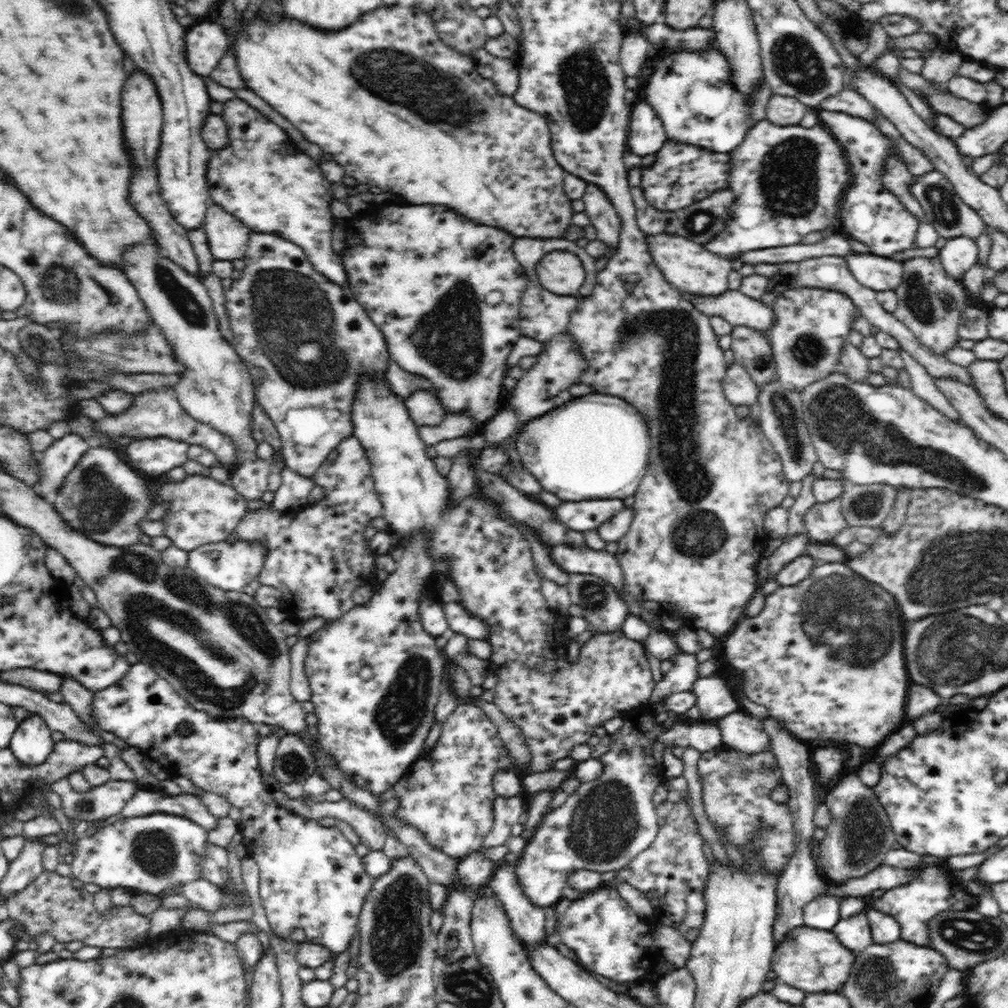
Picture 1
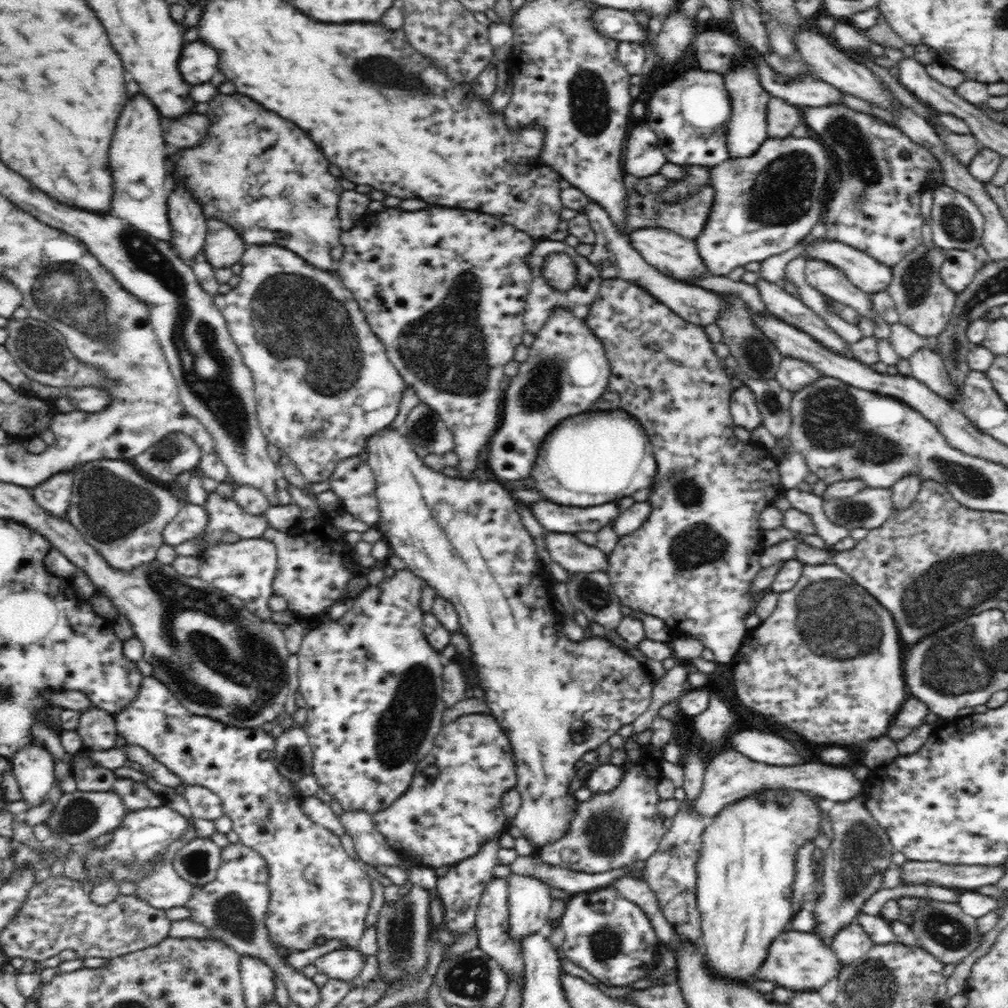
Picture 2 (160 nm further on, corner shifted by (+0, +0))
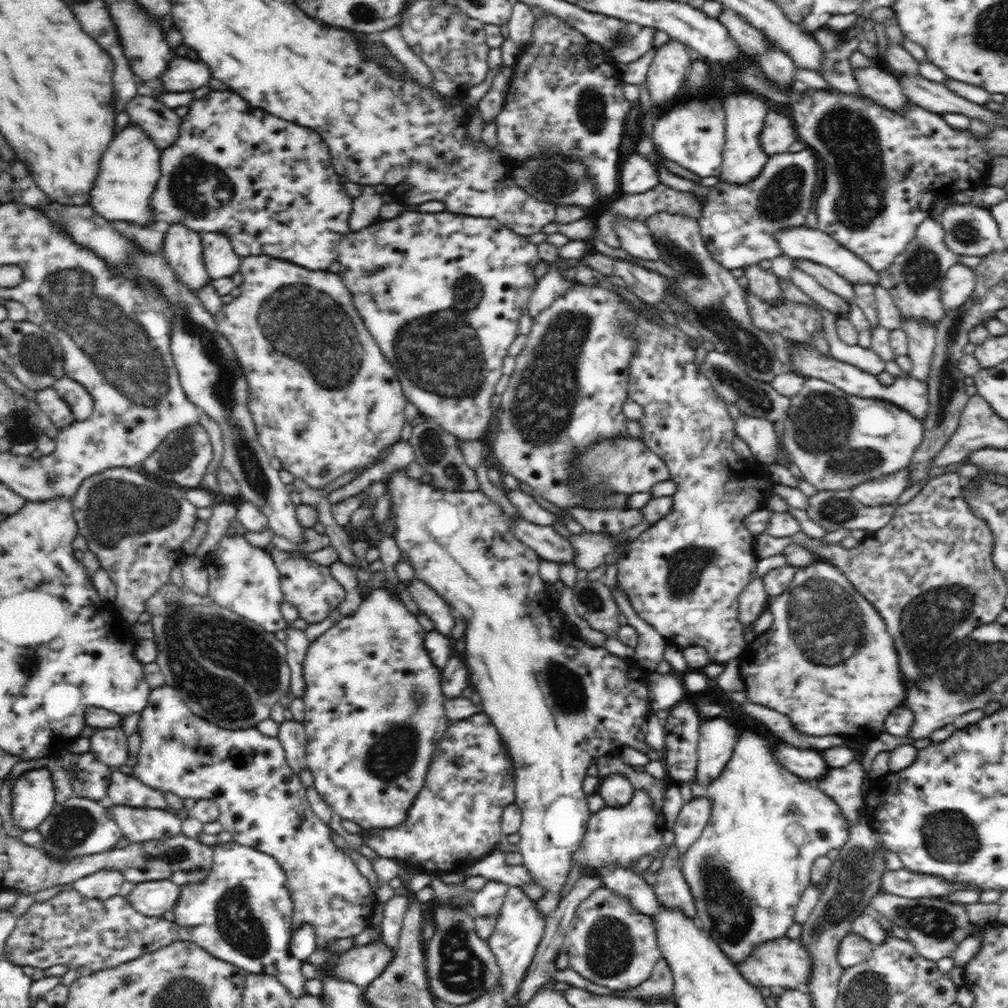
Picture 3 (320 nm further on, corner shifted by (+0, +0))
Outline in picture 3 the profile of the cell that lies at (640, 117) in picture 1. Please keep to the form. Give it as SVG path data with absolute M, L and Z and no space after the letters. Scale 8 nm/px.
M637 152L632 153L619 168L619 189L623 194L640 194L658 183L655 164Z

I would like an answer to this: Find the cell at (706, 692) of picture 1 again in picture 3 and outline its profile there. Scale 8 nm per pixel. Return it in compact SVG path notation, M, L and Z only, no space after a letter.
M723 716L704 719L699 732L698 764L692 784L706 787L721 776L732 758L739 735Z

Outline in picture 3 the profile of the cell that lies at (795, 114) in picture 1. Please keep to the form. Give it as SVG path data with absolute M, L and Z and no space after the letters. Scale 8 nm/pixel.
M771 104L759 134L763 151L768 155L789 152L788 148L797 140L792 117L781 110L780 106Z

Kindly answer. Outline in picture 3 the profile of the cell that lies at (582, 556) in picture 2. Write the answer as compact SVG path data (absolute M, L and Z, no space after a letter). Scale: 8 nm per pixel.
M511 519L515 537L529 546L541 559L555 563L573 563L575 550L567 537L554 531L552 525L539 525L524 519Z

